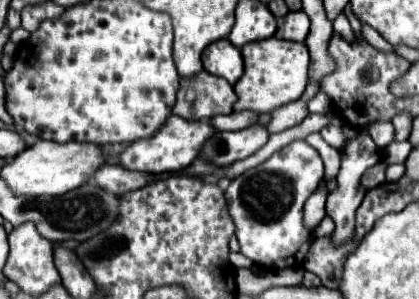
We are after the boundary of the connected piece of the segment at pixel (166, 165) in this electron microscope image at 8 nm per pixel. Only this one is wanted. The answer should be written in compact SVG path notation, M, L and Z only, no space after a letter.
M170 115L166 123L152 137L136 139L134 143L130 143L120 153L120 165L128 171L140 171L152 175L166 173L166 171L182 171L196 159L200 147L210 137L210 133L214 133L214 129L208 121L188 121L178 115Z

